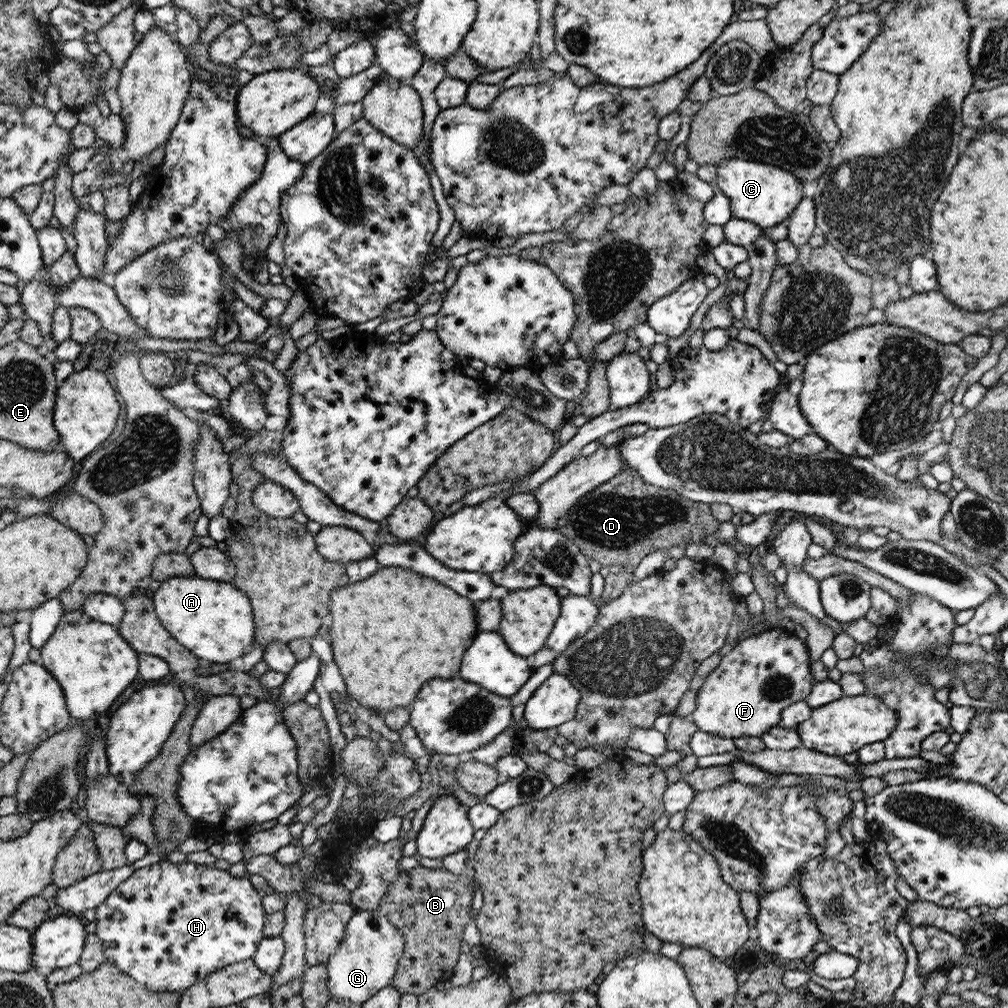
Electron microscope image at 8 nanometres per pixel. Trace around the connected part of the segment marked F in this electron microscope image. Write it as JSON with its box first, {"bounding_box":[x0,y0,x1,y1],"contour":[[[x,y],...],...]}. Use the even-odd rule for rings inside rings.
{"bounding_box":[690,628,816,739],"contour":[[[775,628],[759,633],[751,632],[722,658],[720,665],[705,677],[696,698],[696,709],[690,715],[697,728],[714,736],[735,739],[740,736],[764,734],[781,722],[781,712],[794,702],[805,700],[816,684],[812,677],[811,659],[805,642],[791,632]]]}

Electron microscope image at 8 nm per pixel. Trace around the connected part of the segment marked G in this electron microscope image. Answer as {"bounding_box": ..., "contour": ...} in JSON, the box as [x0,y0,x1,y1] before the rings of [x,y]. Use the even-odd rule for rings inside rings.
{"bounding_box":[328,909,404,1004],"contour":[[[362,909],[356,912],[347,928],[344,928],[343,942],[328,960],[328,989],[331,998],[362,1004],[378,990],[390,985],[404,952],[404,940],[401,932],[377,910]]]}

